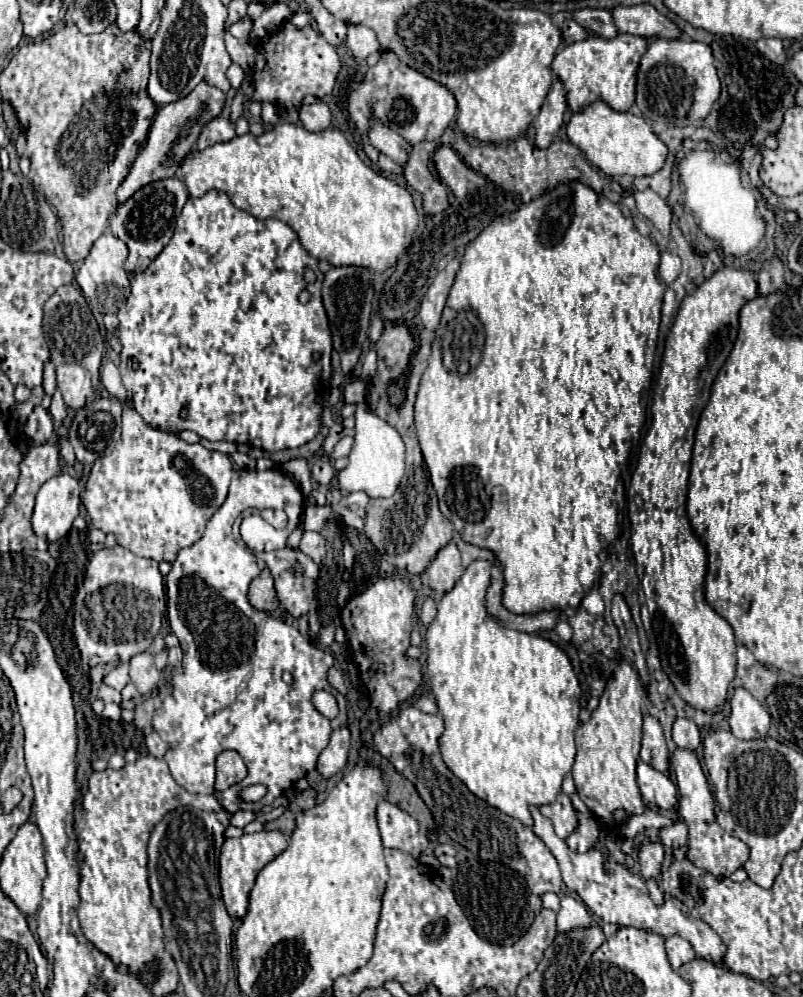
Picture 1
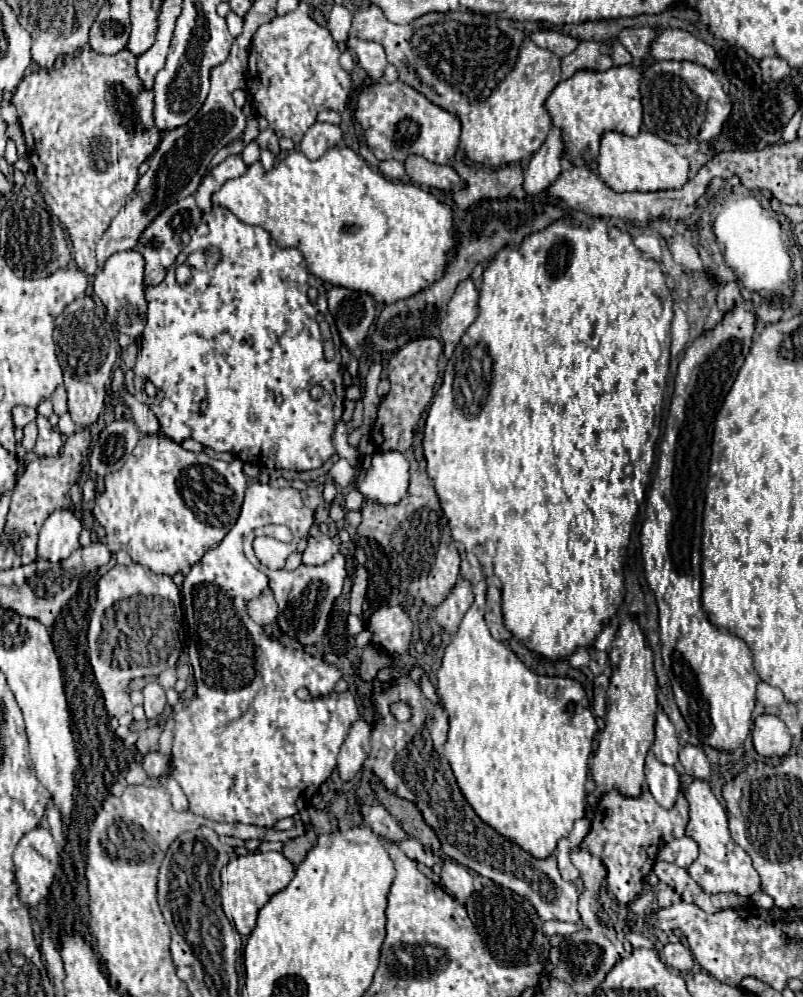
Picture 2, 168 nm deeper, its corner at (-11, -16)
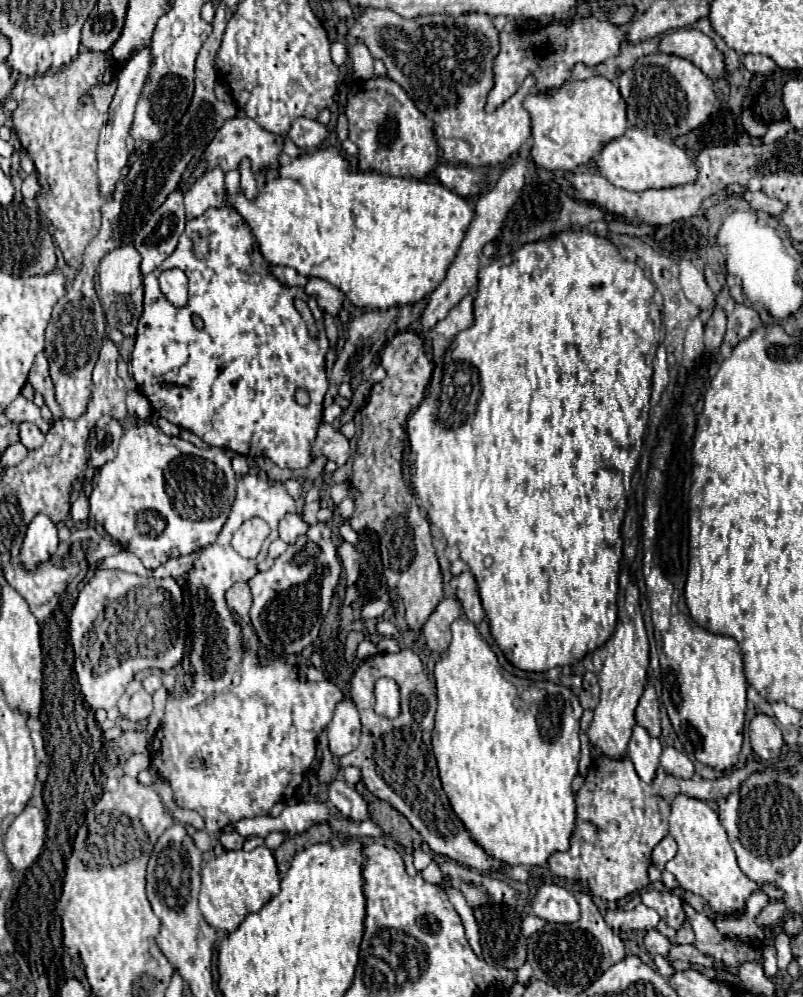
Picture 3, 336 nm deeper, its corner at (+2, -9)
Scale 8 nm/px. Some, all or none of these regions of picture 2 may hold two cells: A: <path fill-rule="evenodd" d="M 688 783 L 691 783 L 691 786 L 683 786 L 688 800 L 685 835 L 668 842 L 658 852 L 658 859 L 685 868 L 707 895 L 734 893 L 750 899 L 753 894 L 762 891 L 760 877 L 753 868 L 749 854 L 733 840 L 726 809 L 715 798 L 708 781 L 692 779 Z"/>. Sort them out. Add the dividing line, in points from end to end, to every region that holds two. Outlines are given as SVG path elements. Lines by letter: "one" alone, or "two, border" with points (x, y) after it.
A: two, border (685, 835), (697, 844), (697, 855), (685, 868)

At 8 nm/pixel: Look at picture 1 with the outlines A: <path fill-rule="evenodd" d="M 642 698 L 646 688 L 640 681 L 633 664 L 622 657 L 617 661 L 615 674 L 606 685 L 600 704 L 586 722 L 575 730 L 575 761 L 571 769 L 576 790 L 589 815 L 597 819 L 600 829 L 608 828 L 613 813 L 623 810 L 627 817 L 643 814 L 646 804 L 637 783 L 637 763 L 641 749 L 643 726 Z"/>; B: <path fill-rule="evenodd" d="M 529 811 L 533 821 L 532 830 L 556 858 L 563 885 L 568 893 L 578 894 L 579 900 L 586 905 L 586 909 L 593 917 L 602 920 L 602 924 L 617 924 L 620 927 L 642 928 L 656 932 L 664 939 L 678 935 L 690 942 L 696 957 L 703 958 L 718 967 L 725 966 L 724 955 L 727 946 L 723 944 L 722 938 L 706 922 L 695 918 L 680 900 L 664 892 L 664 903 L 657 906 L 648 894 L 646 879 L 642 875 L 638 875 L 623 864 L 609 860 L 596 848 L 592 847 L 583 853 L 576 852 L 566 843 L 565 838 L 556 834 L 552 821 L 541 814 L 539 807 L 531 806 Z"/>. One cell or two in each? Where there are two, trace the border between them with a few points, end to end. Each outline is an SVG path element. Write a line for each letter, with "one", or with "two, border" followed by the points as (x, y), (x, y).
A: one
B: one

